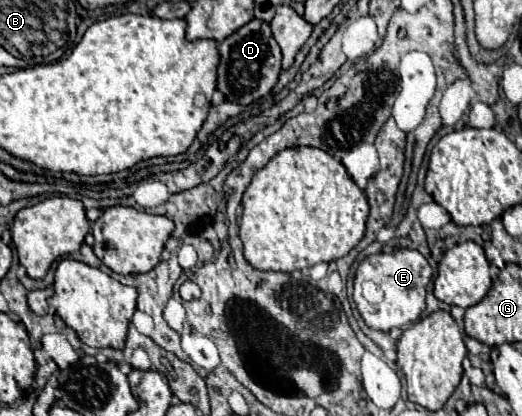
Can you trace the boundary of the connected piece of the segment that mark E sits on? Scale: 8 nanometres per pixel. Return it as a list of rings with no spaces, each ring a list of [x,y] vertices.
[[[394,249],[392,253],[370,255],[360,263],[360,267],[356,271],[356,279],[354,279],[356,309],[360,311],[366,325],[372,329],[378,329],[378,331],[390,331],[392,327],[410,325],[410,323],[418,321],[422,311],[426,309],[426,287],[428,287],[430,279],[432,279],[432,267],[422,257],[422,253],[418,253],[414,249]]]

